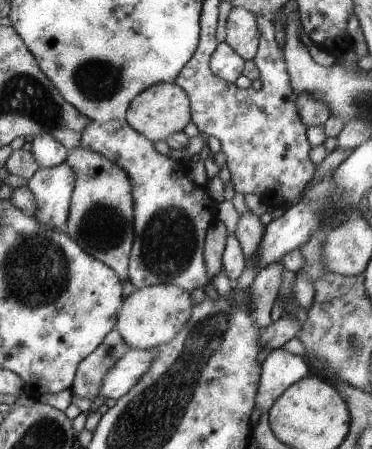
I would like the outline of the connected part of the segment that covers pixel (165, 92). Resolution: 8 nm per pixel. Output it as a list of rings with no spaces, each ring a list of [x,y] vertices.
[[[173,82],[154,83],[131,98],[124,119],[132,130],[140,133],[151,143],[165,141],[166,137],[181,132],[190,121],[190,105],[187,94]]]

